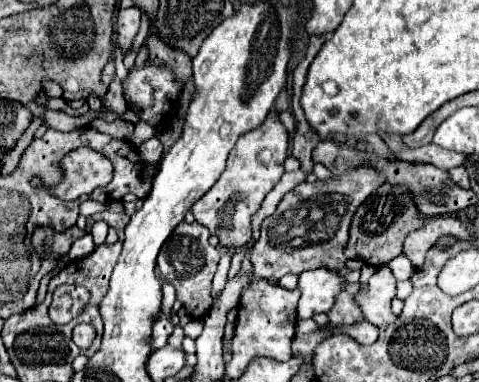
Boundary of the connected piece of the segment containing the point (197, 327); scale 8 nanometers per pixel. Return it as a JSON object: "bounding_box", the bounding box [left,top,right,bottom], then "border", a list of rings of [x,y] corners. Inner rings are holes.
{"bounding_box":[184,319,204,339],"border":[[[191,319],[184,327],[184,335],[196,339],[202,333],[204,321],[202,319]]]}

